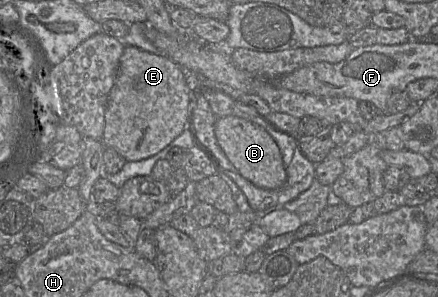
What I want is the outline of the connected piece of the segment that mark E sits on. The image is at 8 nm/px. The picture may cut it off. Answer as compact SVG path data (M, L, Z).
M126 45L105 110L105 147L115 149L127 161L143 160L160 152L188 126L189 114L193 113L198 97L193 93L192 86L187 71L168 57Z

